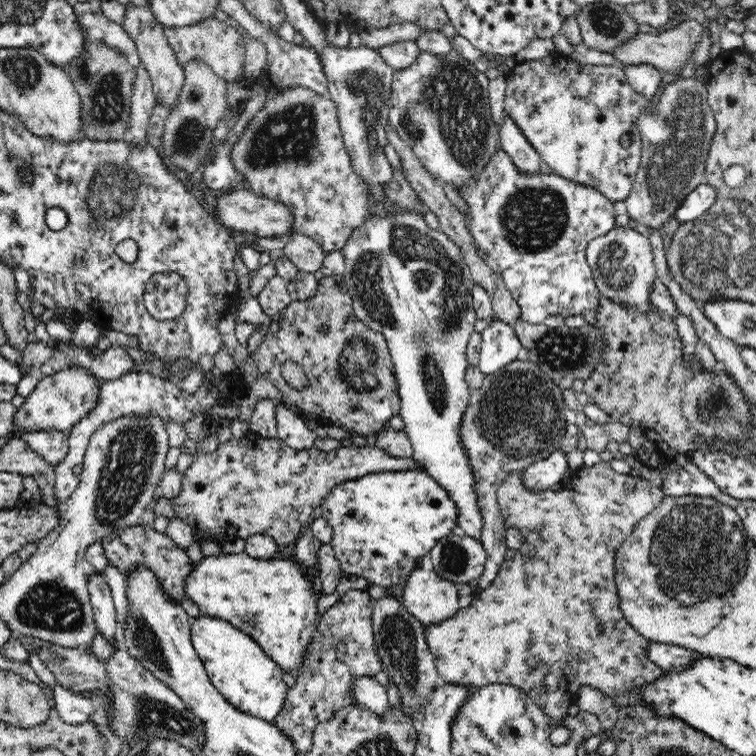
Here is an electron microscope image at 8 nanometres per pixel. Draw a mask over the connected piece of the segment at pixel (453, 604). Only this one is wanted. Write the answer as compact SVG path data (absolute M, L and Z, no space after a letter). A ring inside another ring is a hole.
M417 567L402 588L403 606L424 625L450 618L458 606L458 586L433 571Z

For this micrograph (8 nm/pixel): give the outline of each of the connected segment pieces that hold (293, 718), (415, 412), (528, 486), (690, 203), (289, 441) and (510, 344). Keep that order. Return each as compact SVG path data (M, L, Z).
M350 590L321 616L315 642L308 648L308 662L298 672L295 686L287 690L284 708L274 722L294 742L301 755L313 750L313 735L321 723L332 720L334 714L346 706L360 706L358 699L354 697L354 682L358 678L376 680L376 676L382 672L382 659L376 649L372 628L374 606L376 606L376 599L372 598L368 591Z
M404 212L372 218L362 224L352 232L350 241L340 252L345 261L344 283L353 298L354 318L381 332L390 347L401 402L399 415L413 446L415 466L433 478L455 502L457 526L469 537L480 541L484 515L478 505L476 475L460 437L462 416L470 406L471 394L465 382L469 365L466 354L479 319L472 300L475 285L460 248L443 232L428 228L422 216Z
M558 450L521 471L522 486L528 492L544 492L554 484L561 483L568 465L567 457Z
M703 182L700 186L693 188L692 192L686 196L686 200L676 210L674 216L680 223L694 221L710 210L714 202L716 202L716 189Z
M284 404L276 405L277 436L288 446L298 450L314 446L314 440L320 436L343 437L343 431L332 428L330 424L320 425L316 430L311 430L304 419L290 411Z
M495 321L480 333L478 353L477 366L486 376L520 358L523 349L512 326Z

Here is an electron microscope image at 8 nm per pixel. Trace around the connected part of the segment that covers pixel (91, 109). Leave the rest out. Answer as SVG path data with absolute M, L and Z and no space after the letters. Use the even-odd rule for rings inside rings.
M86 39L80 54L64 67L80 95L85 138L104 142L123 140L131 115L132 90L138 76L137 67L128 63L128 55L102 40Z

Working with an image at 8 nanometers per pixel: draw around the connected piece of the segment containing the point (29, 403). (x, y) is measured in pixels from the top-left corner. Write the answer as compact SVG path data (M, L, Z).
M83 368L62 369L44 377L41 382L26 396L24 402L14 413L13 423L16 433L38 432L40 430L70 430L93 406L98 397L100 383Z

